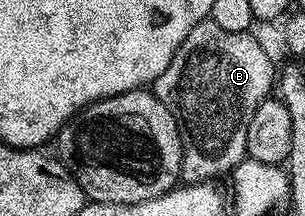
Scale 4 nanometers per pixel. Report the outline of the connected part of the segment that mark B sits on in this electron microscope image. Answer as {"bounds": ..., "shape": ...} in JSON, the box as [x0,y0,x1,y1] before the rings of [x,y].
{"bounds":[154,19,278,183],"shape":[[[211,19],[200,21],[186,35],[186,39],[178,47],[174,59],[170,59],[170,67],[162,71],[162,75],[154,82],[156,98],[174,115],[180,128],[180,142],[184,145],[184,154],[180,164],[180,181],[195,183],[218,179],[222,173],[231,174],[232,170],[245,160],[246,130],[250,128],[250,119],[254,119],[254,111],[263,101],[269,100],[274,82],[278,77],[278,69],[272,66],[272,57],[264,50],[264,45],[251,32],[235,33],[218,27]]]}

